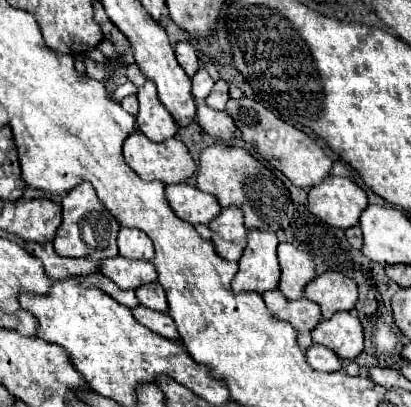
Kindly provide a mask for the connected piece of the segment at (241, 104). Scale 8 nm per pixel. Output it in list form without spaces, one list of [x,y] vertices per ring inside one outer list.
[[[242,97],[242,99],[230,99],[226,105],[226,113],[234,119],[236,127],[242,133],[242,139],[260,155],[264,157],[272,167],[282,171],[296,187],[314,187],[318,185],[324,177],[328,177],[332,159],[302,131],[296,127],[284,123],[282,119],[274,117],[272,111],[268,111],[262,103]]]

